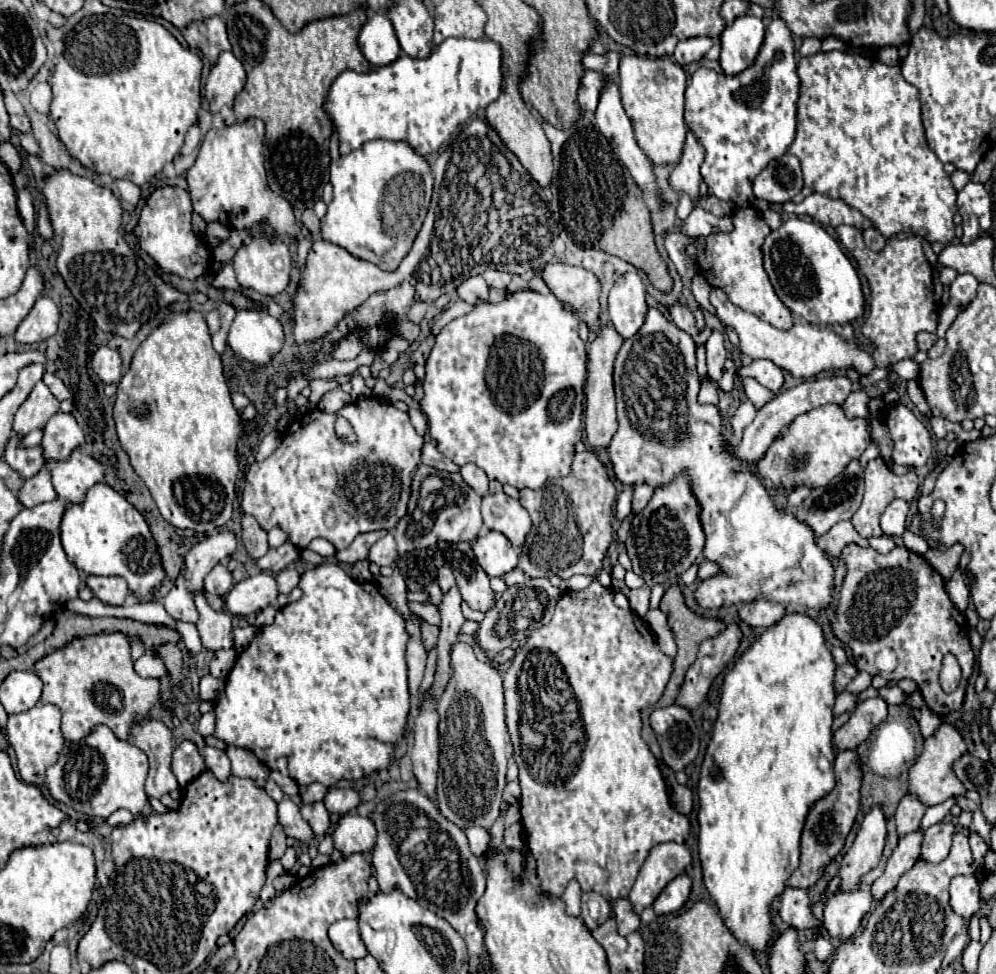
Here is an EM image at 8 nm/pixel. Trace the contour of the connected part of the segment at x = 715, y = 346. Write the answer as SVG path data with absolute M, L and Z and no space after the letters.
M714 331L706 341L706 363L708 363L708 377L716 383L724 375L726 357L728 357L728 351L726 351L726 345L724 345L724 335Z

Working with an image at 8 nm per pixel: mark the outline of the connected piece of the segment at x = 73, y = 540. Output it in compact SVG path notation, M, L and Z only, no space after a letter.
M96 483L82 505L68 505L62 525L62 545L68 559L86 575L118 575L128 583L130 593L148 603L166 579L156 541L144 517L110 485Z

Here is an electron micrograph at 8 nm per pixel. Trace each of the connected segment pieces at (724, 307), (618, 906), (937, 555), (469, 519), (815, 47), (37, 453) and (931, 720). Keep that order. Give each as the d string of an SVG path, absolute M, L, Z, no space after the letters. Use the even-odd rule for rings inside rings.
M712 289L710 303L716 307L716 313L722 321L722 325L736 329L740 337L740 351L750 355L752 359L768 359L774 365L778 365L784 371L790 371L794 377L816 377L820 373L834 373L834 371L848 371L856 369L858 375L868 375L874 371L876 363L874 357L860 349L856 343L850 343L842 339L832 327L816 327L810 323L796 323L790 331L774 329L772 325L764 323L752 313L740 311L736 305L728 303L728 297L720 289Z
M618 899L614 903L614 913L616 913L616 925L618 925L618 933L622 937L638 931L640 927L640 917L630 909L630 903L626 899Z
M960 543L944 547L944 549L930 549L924 557L932 563L932 567L936 567L936 571L940 571L940 575L944 579L948 579L952 575L952 571L956 569L960 555L964 553L964 547Z
M418 465L414 471L414 479L412 479L408 515L404 515L404 519L400 519L400 523L396 525L396 531L394 531L394 537L398 543L398 553L406 553L406 551L412 551L418 547L430 547L430 545L436 545L438 541L448 541L448 543L476 541L476 537L482 529L480 503L482 503L482 497L462 481L460 473L444 473L444 471L436 471L434 467L428 467L428 465ZM432 475L440 477L444 487L424 499L424 495L420 495L422 483L426 477L432 477Z
M808 37L808 39L804 39L804 43L802 43L802 47L800 47L800 55L802 57L808 57L808 55L814 55L814 53L818 53L820 51L820 39L812 39L812 37Z
M12 437L6 447L6 463L14 471L18 471L18 475L26 481L26 479L34 477L38 473L38 469L42 467L42 449L40 447L22 449L20 439Z
M922 707L922 717L920 717L918 723L920 723L922 735L928 737L928 735L932 735L932 731L936 731L936 727L940 723L940 717L934 711L930 711L928 707Z

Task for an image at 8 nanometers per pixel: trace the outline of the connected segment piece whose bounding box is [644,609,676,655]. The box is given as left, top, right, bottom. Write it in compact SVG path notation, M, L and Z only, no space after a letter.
M650 609L646 615L644 615L644 621L648 623L648 629L650 633L654 635L658 647L666 653L666 655L676 655L676 643L672 639L672 633L670 633L670 627L666 623L666 615L660 611L660 609Z

